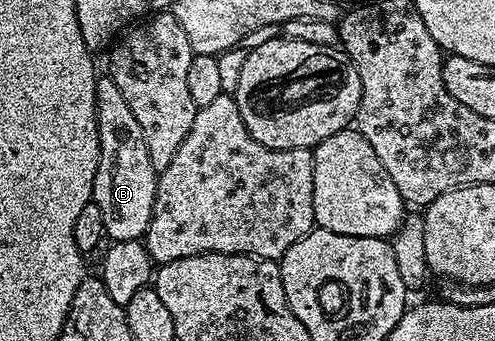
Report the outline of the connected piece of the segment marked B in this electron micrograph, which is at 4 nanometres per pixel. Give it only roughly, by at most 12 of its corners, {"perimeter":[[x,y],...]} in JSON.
{"perimeter":[[95,81],[91,202],[108,240],[142,240],[157,173],[121,89]]}

